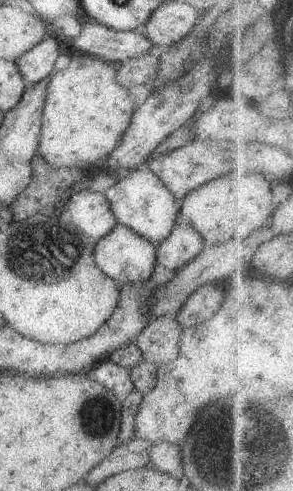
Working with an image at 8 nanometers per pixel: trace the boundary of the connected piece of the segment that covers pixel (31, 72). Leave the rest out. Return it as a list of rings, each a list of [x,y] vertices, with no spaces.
[[[47,37],[18,57],[15,63],[24,80],[35,84],[49,77],[60,54],[58,43],[56,38]]]

